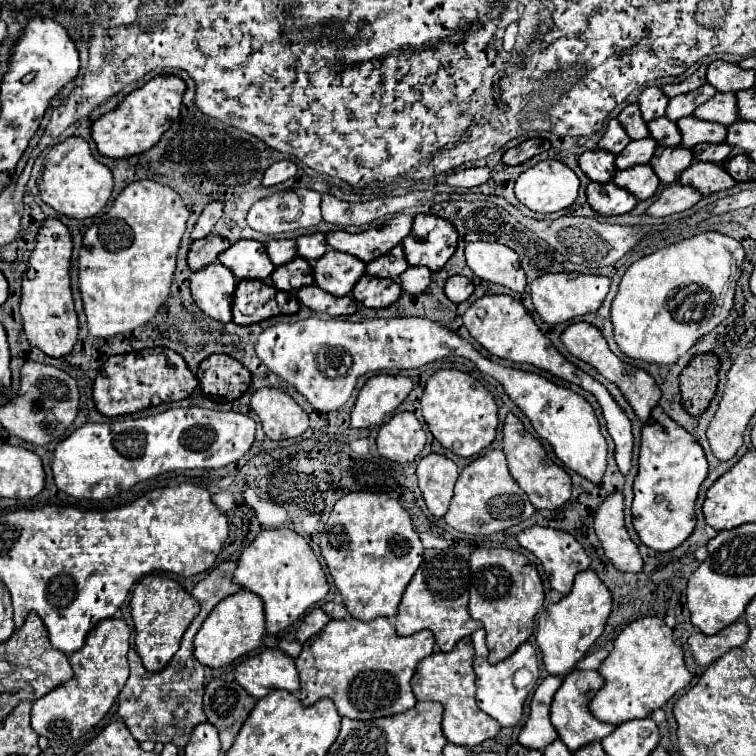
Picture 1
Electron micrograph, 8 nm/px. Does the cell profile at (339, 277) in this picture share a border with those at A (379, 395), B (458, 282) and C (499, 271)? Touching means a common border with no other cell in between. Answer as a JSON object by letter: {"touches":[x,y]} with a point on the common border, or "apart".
{"A":"apart","B":"apart","C":"apart"}

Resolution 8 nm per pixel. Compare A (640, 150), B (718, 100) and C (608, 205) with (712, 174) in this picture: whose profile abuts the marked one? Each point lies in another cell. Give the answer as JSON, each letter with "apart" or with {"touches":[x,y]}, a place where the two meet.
{"A":"apart","B":"apart","C":"apart"}

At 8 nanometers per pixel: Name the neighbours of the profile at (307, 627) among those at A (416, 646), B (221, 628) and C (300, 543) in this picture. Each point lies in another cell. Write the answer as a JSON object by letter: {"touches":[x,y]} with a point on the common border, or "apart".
{"A":{"touches":[317,633]},"B":"apart","C":{"touches":[304,615]}}

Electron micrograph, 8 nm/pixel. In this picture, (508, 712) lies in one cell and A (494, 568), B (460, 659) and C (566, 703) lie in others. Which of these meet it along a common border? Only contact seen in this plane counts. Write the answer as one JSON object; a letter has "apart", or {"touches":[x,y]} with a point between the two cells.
{"A":{"touches":[488,649]},"B":{"touches":[475,687]},"C":"apart"}

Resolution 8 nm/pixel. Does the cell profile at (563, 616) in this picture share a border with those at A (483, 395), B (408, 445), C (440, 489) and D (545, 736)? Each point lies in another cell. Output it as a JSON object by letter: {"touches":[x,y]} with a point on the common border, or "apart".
{"A":"apart","B":"apart","C":"apart","D":{"touches":[555,675]}}

